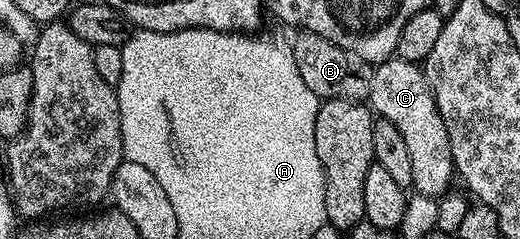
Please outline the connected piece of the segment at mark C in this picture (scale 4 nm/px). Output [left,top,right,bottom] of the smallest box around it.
[368,55,456,198]

